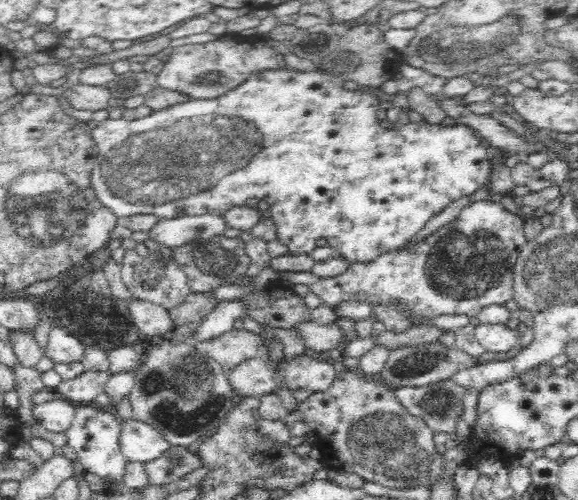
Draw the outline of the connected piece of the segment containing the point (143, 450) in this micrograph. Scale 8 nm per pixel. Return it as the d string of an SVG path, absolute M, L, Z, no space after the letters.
M136 419L122 422L119 445L128 462L143 464L156 460L171 446L159 428Z

